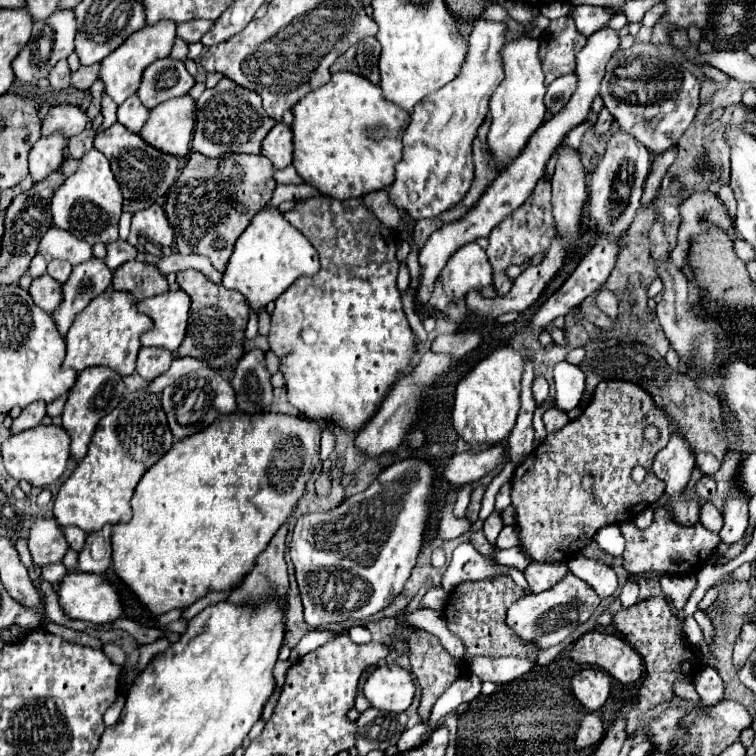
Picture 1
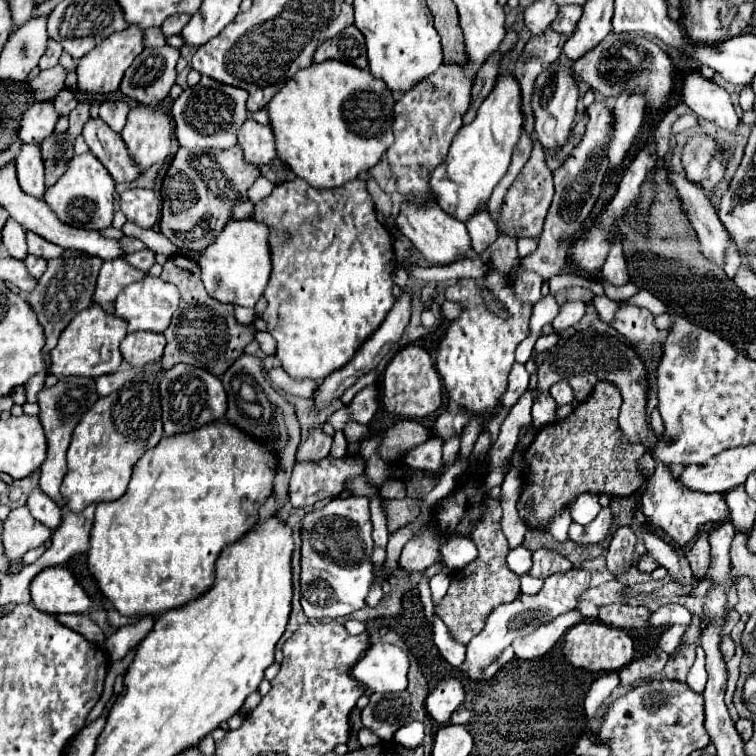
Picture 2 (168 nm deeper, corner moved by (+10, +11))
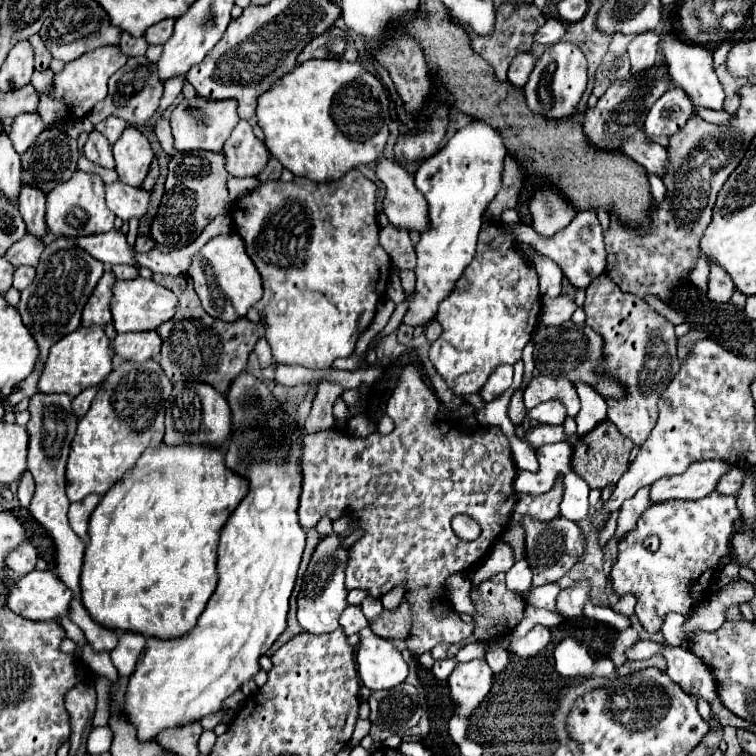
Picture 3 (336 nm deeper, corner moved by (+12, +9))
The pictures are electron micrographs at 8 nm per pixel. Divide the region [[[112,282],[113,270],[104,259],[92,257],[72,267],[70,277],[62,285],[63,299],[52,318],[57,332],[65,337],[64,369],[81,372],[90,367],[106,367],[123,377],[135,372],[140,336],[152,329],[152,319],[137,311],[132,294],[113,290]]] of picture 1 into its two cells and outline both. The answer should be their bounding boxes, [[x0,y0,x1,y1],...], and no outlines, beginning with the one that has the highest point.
[[52,257,113,337],[62,288,152,376]]

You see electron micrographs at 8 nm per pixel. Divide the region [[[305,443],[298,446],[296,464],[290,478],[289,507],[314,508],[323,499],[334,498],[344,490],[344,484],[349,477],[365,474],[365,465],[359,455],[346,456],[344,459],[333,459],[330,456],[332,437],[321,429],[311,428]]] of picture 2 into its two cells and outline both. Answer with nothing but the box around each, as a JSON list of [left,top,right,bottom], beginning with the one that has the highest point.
[[296,427,332,462],[289,455,365,508]]

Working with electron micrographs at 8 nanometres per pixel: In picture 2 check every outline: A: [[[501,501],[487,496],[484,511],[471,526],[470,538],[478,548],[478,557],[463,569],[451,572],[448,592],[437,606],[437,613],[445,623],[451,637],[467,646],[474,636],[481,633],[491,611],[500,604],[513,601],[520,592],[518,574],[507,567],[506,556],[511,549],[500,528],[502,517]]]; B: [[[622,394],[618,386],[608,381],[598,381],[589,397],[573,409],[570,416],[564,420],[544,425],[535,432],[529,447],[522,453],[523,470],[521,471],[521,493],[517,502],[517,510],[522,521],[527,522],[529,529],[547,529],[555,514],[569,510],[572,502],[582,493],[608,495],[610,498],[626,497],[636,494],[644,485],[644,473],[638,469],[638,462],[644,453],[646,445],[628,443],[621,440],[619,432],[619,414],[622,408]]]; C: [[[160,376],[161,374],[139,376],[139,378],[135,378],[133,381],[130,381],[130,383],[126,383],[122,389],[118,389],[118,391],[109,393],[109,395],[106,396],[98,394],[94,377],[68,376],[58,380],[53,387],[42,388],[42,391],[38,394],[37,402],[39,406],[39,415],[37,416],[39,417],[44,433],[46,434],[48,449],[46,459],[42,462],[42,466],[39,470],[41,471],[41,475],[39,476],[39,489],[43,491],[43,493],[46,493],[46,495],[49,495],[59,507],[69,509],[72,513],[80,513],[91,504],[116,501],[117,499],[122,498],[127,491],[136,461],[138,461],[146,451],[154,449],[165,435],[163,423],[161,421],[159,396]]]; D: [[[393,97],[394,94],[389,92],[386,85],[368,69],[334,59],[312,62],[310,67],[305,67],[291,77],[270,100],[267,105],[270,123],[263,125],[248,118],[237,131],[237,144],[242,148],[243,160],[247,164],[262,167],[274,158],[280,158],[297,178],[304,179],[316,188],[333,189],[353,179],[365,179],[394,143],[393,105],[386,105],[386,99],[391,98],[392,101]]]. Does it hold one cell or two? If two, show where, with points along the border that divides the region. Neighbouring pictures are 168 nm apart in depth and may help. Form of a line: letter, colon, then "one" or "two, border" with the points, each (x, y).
A: one
B: one
C: two, border (100, 395), (72, 429), (66, 452), (66, 471), (59, 485), (59, 493), (65, 507)
D: two, border (269, 123), (274, 137), (277, 157)

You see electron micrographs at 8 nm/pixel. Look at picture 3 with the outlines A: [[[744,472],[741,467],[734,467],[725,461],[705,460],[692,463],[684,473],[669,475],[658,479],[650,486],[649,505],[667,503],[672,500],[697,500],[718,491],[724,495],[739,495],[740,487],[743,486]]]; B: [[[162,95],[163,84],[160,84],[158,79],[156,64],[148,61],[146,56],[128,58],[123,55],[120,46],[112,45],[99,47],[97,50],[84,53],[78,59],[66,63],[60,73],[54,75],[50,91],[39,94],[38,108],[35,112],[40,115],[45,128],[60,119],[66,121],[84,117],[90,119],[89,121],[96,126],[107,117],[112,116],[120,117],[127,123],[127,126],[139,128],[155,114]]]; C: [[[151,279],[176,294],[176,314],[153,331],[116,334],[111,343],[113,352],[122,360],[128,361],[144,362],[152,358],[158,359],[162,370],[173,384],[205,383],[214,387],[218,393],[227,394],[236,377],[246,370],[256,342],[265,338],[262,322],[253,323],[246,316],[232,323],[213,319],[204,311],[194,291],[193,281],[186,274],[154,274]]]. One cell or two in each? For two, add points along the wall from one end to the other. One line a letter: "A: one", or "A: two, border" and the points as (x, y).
A: two, border (733, 466), (718, 480), (715, 484), (715, 490)
B: two, border (129, 58), (107, 81), (105, 97), (88, 112), (88, 116)
C: two, border (155, 330), (161, 339), (158, 358)

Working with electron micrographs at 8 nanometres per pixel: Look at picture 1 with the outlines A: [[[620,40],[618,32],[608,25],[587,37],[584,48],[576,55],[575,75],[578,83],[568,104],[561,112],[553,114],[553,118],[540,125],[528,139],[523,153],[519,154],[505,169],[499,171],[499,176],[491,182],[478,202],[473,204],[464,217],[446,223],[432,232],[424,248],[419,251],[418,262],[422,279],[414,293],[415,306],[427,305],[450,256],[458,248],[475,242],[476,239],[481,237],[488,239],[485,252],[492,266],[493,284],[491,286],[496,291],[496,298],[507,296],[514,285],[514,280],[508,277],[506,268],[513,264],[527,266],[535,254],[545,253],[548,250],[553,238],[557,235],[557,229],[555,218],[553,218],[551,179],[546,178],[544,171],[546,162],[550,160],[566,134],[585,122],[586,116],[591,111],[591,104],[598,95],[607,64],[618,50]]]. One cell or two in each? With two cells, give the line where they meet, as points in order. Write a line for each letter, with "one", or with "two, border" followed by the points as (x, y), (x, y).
A: two, border (544, 172), (525, 200), (507, 215), (487, 237)

